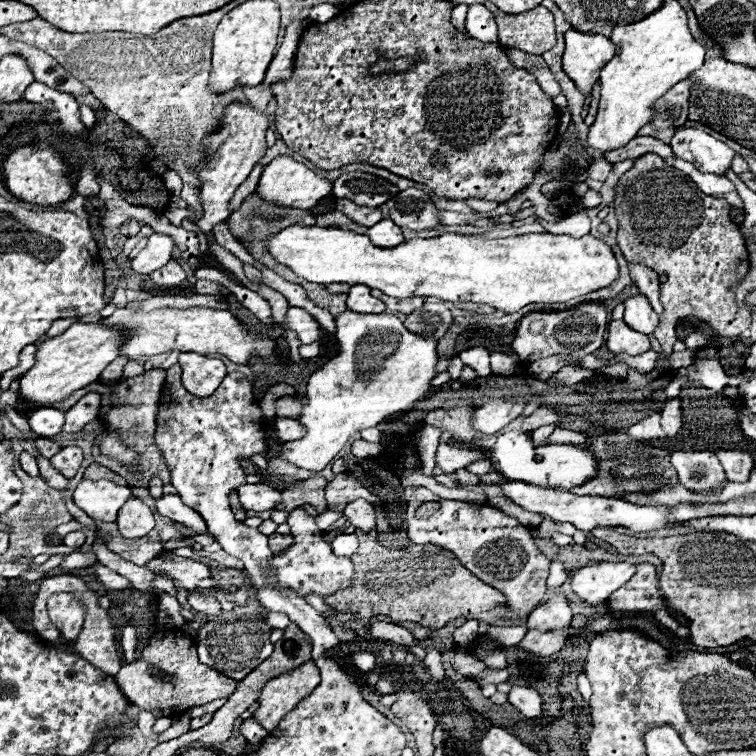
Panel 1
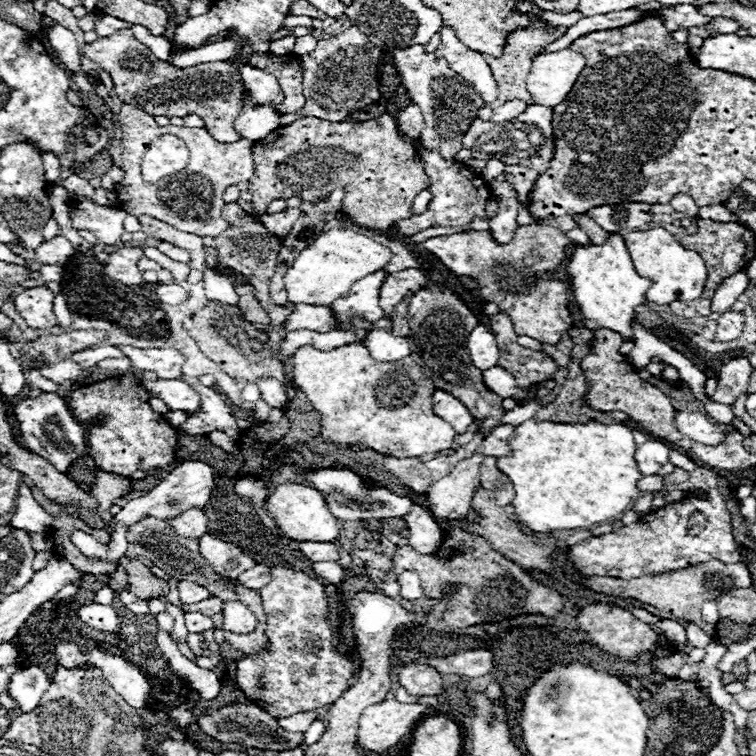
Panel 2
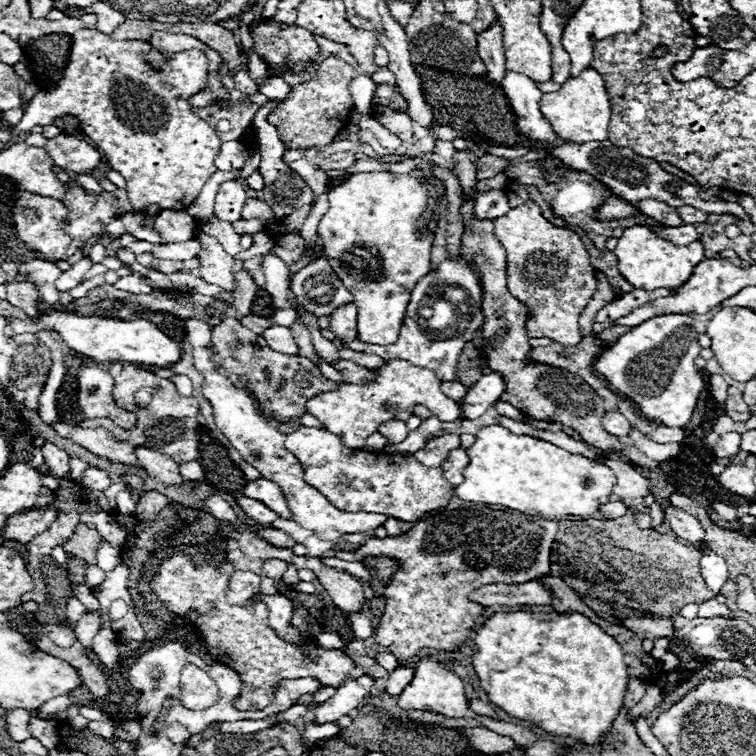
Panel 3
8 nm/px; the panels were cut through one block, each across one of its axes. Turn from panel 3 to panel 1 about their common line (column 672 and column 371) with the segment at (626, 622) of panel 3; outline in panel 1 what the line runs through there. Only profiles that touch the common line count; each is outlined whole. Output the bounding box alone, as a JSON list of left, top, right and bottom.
[370,620,418,648]

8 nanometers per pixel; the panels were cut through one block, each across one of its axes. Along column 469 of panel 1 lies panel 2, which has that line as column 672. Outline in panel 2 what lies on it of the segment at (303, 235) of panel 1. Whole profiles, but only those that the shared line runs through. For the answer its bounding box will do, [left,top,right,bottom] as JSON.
[624,228,706,304]

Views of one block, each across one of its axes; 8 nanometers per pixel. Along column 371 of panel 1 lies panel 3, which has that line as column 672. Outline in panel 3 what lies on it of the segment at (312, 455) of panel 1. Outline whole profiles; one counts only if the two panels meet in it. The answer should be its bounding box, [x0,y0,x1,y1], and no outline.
[594,314,704,426]

